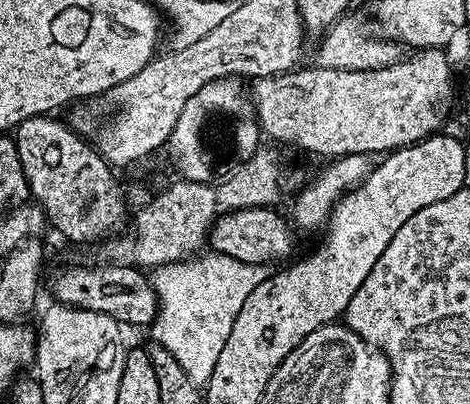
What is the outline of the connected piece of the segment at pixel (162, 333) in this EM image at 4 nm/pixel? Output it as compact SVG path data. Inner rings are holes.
M215 253L159 266L152 275L158 299L158 312L150 327L152 339L175 356L194 383L205 386L245 300L271 272L267 265L242 263Z

